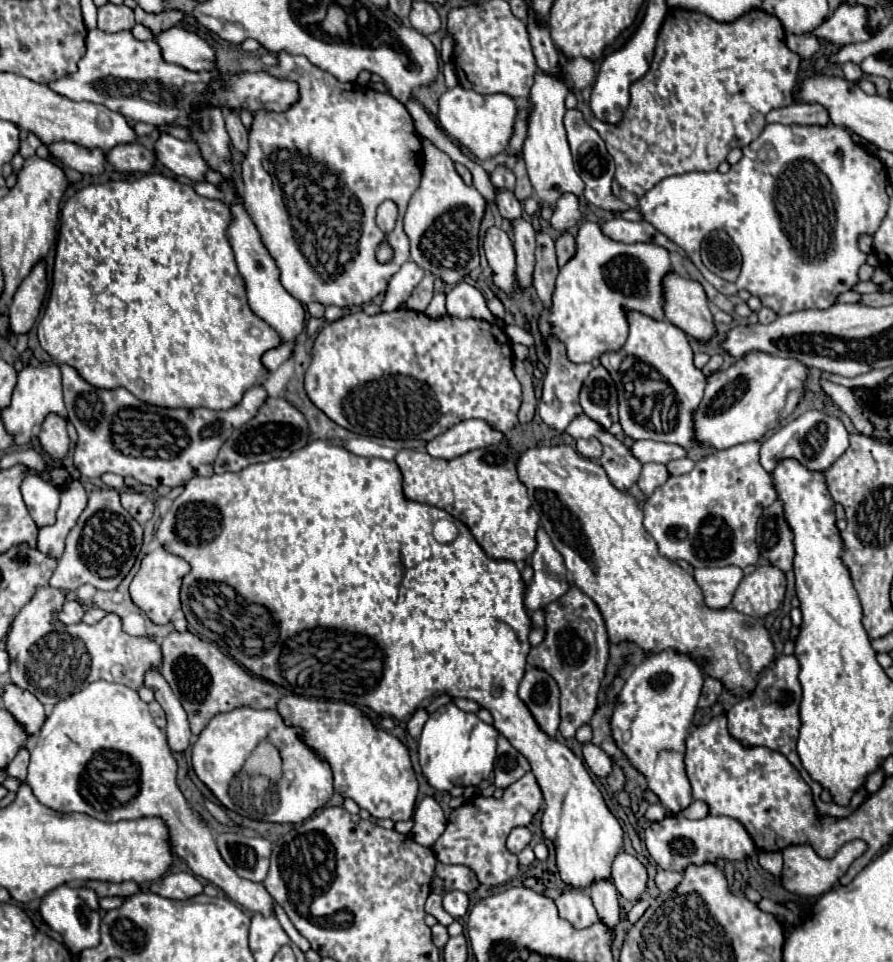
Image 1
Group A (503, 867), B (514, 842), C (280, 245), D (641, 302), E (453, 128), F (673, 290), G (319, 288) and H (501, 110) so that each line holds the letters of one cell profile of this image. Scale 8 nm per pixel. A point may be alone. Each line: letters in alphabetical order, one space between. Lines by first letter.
A
B
C G
D
E H
F

